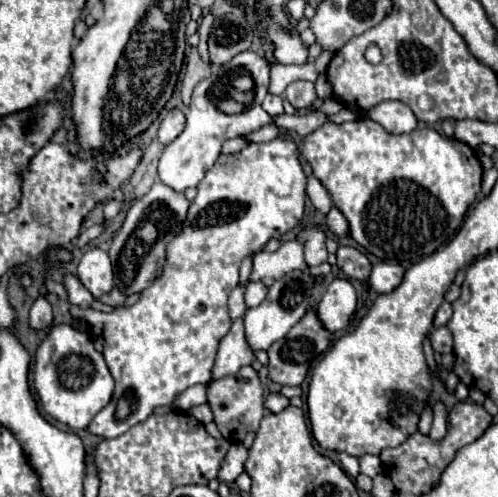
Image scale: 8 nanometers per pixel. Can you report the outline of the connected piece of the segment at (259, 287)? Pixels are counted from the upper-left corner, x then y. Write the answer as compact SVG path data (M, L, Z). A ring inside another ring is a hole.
M250 282L248 288L246 288L246 306L248 306L248 308L258 306L258 304L266 298L266 294L268 294L268 288L266 288L264 284L260 284L260 282Z

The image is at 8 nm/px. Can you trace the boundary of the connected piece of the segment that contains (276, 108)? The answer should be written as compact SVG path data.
M268 94L264 98L264 110L270 114L270 116L278 116L278 114L284 114L284 106L282 106L282 96L274 96L274 94Z

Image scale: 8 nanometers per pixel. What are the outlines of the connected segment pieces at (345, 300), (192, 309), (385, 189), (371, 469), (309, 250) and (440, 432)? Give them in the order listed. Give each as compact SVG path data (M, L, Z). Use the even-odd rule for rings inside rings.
M334 278L316 306L316 316L326 330L338 332L350 322L354 310L356 310L356 290L348 280Z
M290 134L266 144L250 142L234 154L220 154L198 184L184 228L168 242L162 274L140 292L138 302L108 314L70 304L70 314L90 326L94 340L102 340L102 354L116 388L110 404L90 422L92 434L118 438L146 420L154 408L170 406L188 386L212 380L218 344L232 324L228 294L238 286L240 262L262 250L270 238L294 230L304 216L304 204L306 174Z
M368 118L342 124L324 122L304 138L302 156L312 166L314 176L330 192L334 206L350 224L350 236L380 260L408 264L436 252L460 228L466 210L480 192L482 166L476 152L456 138L438 134L432 128L416 128L408 134L392 134Z
M364 454L358 458L360 460L360 472L374 478L376 474L382 472L382 464L380 464L380 458L378 456L372 456L372 454Z
M320 226L306 228L304 232L298 234L298 238L304 242L304 256L306 256L306 262L310 266L318 266L318 264L326 262L326 258L328 258L326 246L324 246L326 234Z
M436 402L432 408L434 408L434 424L430 430L430 440L438 444L446 436L446 410L440 402Z

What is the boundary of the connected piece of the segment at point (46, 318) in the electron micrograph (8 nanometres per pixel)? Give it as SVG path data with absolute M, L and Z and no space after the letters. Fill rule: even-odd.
M40 292L40 298L34 302L32 310L30 310L30 326L32 328L48 328L52 324L52 308L50 304L44 300L44 292Z

